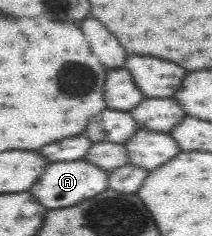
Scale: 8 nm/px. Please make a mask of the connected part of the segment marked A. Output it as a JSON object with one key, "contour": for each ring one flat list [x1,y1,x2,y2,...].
{"contour":[[84,159,72,160,70,162,56,162,48,164,46,172,38,178,38,182,30,188,30,194,48,210,56,208,68,208,82,200,97,196,100,192,108,189,107,171,100,167,86,162]]}

